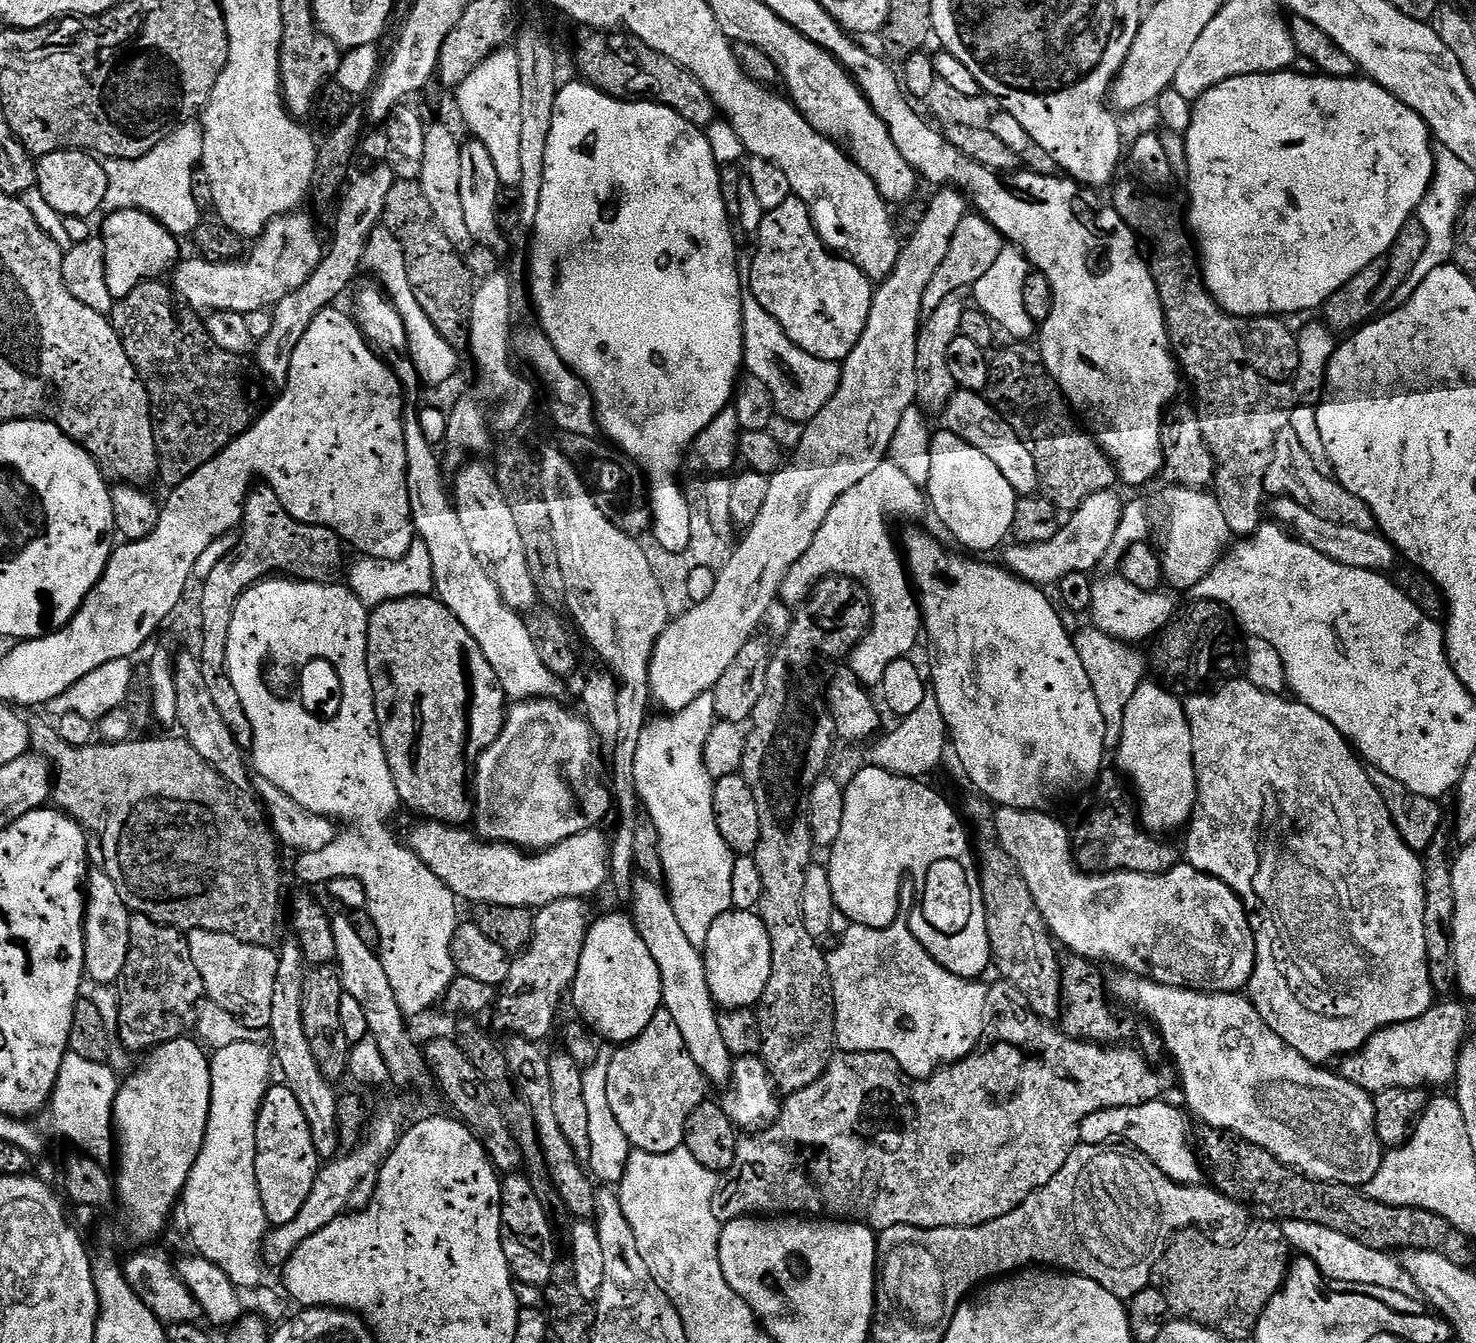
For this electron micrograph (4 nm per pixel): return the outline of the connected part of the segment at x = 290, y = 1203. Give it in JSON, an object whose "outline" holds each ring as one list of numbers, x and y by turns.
{"outline":[[284,1082,273,1083,264,1095,256,1119,255,1180,258,1182,260,1201,267,1214,269,1225,279,1226,294,1220,309,1196,319,1169,320,1159,314,1146,314,1139,311,1137,310,1124,302,1112,302,1106,294,1098,294,1091]]}

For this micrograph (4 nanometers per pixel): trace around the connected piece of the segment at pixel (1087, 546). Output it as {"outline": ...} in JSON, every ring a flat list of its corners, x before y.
{"outline":[[1105,490,1102,492,1093,492,1085,495,1082,503,1075,505,1072,520,1064,523,1057,529,1056,534,1044,543,1036,544,1021,544,1019,542,1013,543,1004,554,1003,565,1009,572,1014,573,1021,580,1025,580,1030,584,1037,586,1048,586,1044,584,1056,584,1061,577,1068,573,1085,572,1089,573,1091,569,1098,565,1102,558,1107,554,1111,548,1116,534,1119,535,1120,526,1119,520,1122,509,1122,501,1115,496,1115,491]]}

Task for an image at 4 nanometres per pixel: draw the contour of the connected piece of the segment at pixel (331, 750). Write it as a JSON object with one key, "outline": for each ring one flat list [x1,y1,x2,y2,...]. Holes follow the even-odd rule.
{"outline":[[336,582,336,616,348,616,348,632,340,636,340,648,336,648,340,673,335,679,338,681,338,688,340,684,338,699,344,703,344,712,337,712,340,720,336,720,336,724,312,720,312,716,304,716,304,712,300,712,296,704,280,704,280,700,272,700,272,696,268,696,268,680,260,680,260,676,264,676,264,672,260,672,260,664,240,664,240,668,226,668,226,676,241,700,252,732,260,732,260,736,251,736,250,740,260,740,264,748,276,748,272,740,288,740,288,744,296,744,296,748,304,752,304,764,296,764,296,772,312,772,312,776,304,776,304,780,292,780,292,784,296,784,292,792,304,792,304,796,295,796,294,802,298,802,298,806,308,812,327,816,343,827,344,824,348,827,345,832,343,829,337,835,334,842,330,842,330,846,317,852,303,853,296,868,308,884,326,884,334,879,346,877,362,882,368,900,366,912,369,912,380,936,378,955,386,970,386,978,390,980,400,1011,405,1017,412,1018,419,1012,426,1011,435,1000,437,1003,458,974,452,957,452,939,458,923,458,897,416,857,407,843,400,841,399,844,395,834,387,828,396,807,399,809,402,801,392,777,392,768,384,753,384,744,380,740,380,730,376,722,376,700,372,696,372,679,368,673,369,615,369,609,364,607,351,588],[316,752,324,752,324,756,316,760]]}

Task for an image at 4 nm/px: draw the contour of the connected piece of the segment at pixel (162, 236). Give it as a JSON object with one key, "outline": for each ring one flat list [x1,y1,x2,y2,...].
{"outline":[[136,209,109,211,104,220,102,237,105,244,105,282,113,301,124,300,143,280,168,268,176,256,177,237,168,232,155,218]]}

